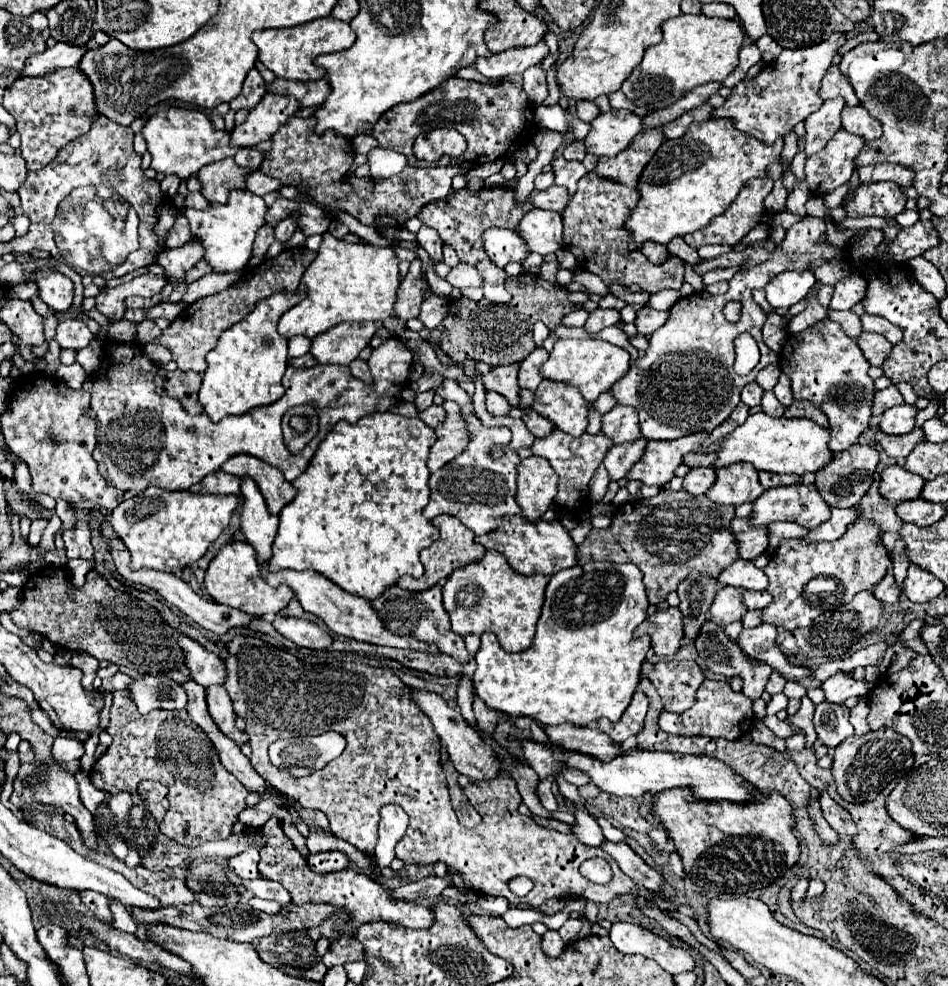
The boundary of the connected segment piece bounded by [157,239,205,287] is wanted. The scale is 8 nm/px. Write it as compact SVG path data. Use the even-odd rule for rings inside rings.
M189 239L185 245L177 249L165 249L159 255L157 263L165 267L167 277L173 277L173 287L175 287L177 283L183 281L185 271L189 271L197 261L201 261L203 253L205 253L203 245L199 241L195 243L195 239Z

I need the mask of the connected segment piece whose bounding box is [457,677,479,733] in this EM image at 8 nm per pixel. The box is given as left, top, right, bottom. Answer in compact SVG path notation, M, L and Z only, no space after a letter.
M463 677L461 683L459 683L459 689L457 689L457 703L461 707L461 715L467 719L467 723L479 733L477 729L477 719L473 715L473 709L471 709L471 701L473 701L473 689L471 689L471 679Z

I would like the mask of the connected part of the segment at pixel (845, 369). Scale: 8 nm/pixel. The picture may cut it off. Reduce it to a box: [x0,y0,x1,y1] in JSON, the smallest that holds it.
[781,319,875,453]

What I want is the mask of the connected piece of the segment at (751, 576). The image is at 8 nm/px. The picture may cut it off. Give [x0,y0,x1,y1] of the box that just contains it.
[717,559,769,591]

